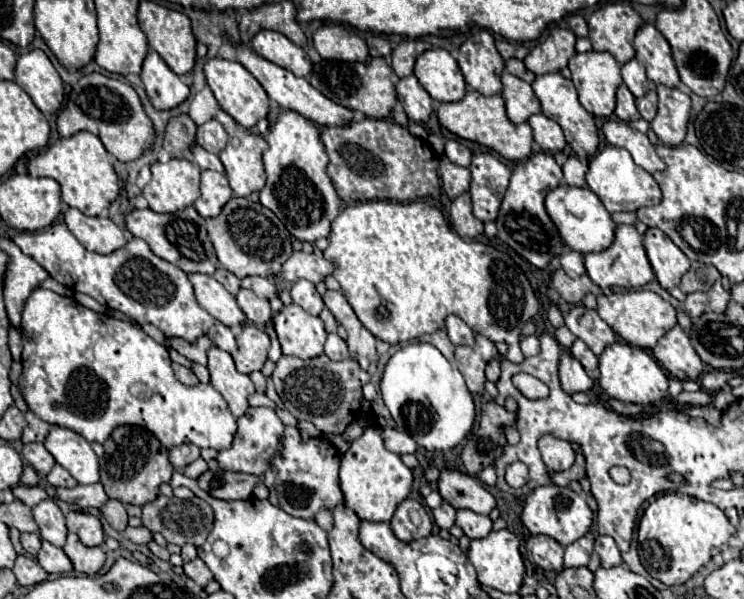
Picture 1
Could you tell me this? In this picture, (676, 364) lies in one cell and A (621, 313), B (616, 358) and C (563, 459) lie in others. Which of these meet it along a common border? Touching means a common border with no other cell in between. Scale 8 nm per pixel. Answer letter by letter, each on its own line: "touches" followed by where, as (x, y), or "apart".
A: touches (662, 336)
B: touches (659, 364)
C: apart

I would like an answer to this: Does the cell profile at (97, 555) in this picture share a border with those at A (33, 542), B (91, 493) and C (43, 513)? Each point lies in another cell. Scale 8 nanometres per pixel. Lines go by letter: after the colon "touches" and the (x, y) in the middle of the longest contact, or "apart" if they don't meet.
A: apart
B: apart
C: touches (66, 539)

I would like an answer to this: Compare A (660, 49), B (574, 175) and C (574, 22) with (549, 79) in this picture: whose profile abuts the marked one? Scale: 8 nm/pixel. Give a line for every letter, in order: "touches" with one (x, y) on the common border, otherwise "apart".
A: apart
B: touches (578, 157)
C: apart

